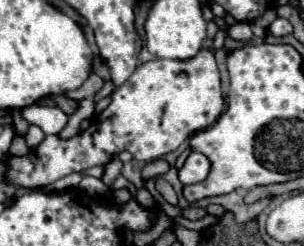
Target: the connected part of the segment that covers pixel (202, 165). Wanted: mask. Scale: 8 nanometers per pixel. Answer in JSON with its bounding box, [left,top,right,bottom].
[178,151,210,185]

